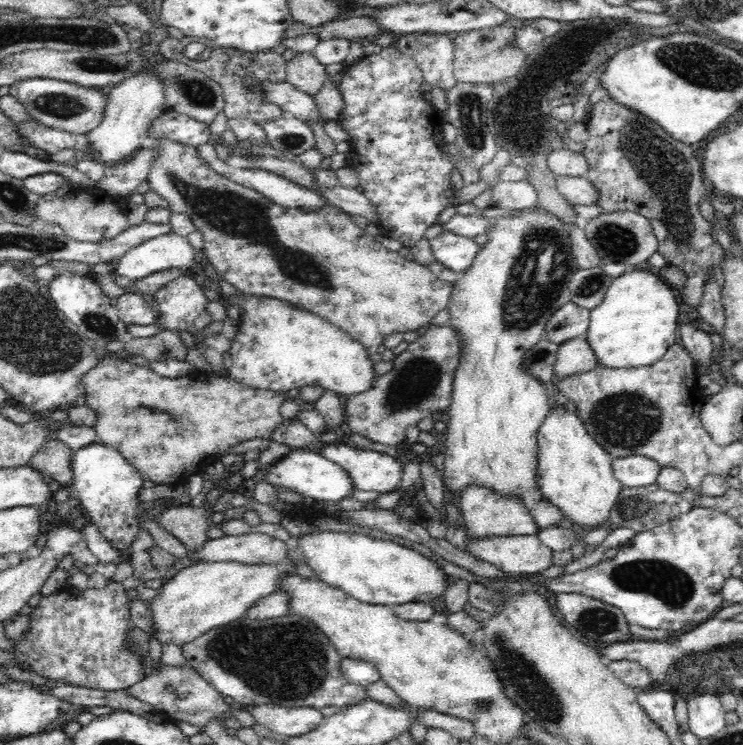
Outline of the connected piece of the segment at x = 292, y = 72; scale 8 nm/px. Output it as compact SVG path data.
M313 51L295 53L294 58L287 62L285 80L297 90L302 90L311 96L316 95L326 80L326 67L320 64Z

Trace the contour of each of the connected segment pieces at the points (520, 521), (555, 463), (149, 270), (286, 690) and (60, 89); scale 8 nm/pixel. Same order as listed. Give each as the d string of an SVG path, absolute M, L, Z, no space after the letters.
M469 486L463 491L463 498L458 502L460 515L464 517L463 528L475 538L506 537L506 536L530 536L536 535L539 526L534 523L528 510L522 506L522 499L513 497L498 497L493 490L484 487Z
M554 400L551 402L549 413L543 418L538 430L538 482L540 491L549 502L561 508L567 518L571 519L571 527L593 529L605 522L621 494L622 484L613 474L613 458L593 438L584 426L578 412L566 410L564 405L558 405Z
M173 232L127 250L112 260L111 269L113 275L126 276L130 280L146 278L169 268L180 268L182 274L186 274L199 257L201 253L196 252L186 236Z
M289 613L268 620L250 620L242 617L204 631L183 644L181 650L188 665L208 679L214 685L214 689L218 689L224 696L230 696L234 702L240 702L248 709L256 705L312 707L315 710L320 710L324 706L342 708L358 704L367 697L366 687L352 684L344 678L344 673L340 669L342 655L338 653L338 649L330 643L330 639L316 624L302 615Z
M31 78L19 80L10 86L10 97L14 97L26 111L34 117L34 120L44 126L58 130L68 131L74 134L86 134L102 120L106 112L108 97L102 90L86 88L72 82L52 80L51 78Z

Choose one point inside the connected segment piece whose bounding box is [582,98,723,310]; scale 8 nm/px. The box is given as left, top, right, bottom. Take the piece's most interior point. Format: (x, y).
(634, 165)

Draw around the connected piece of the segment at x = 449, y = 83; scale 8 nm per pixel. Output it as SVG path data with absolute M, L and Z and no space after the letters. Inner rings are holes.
M411 33L403 35L397 40L397 49L416 61L416 64L422 69L423 80L432 87L440 88L448 93L457 84L453 73L453 41L451 34Z

